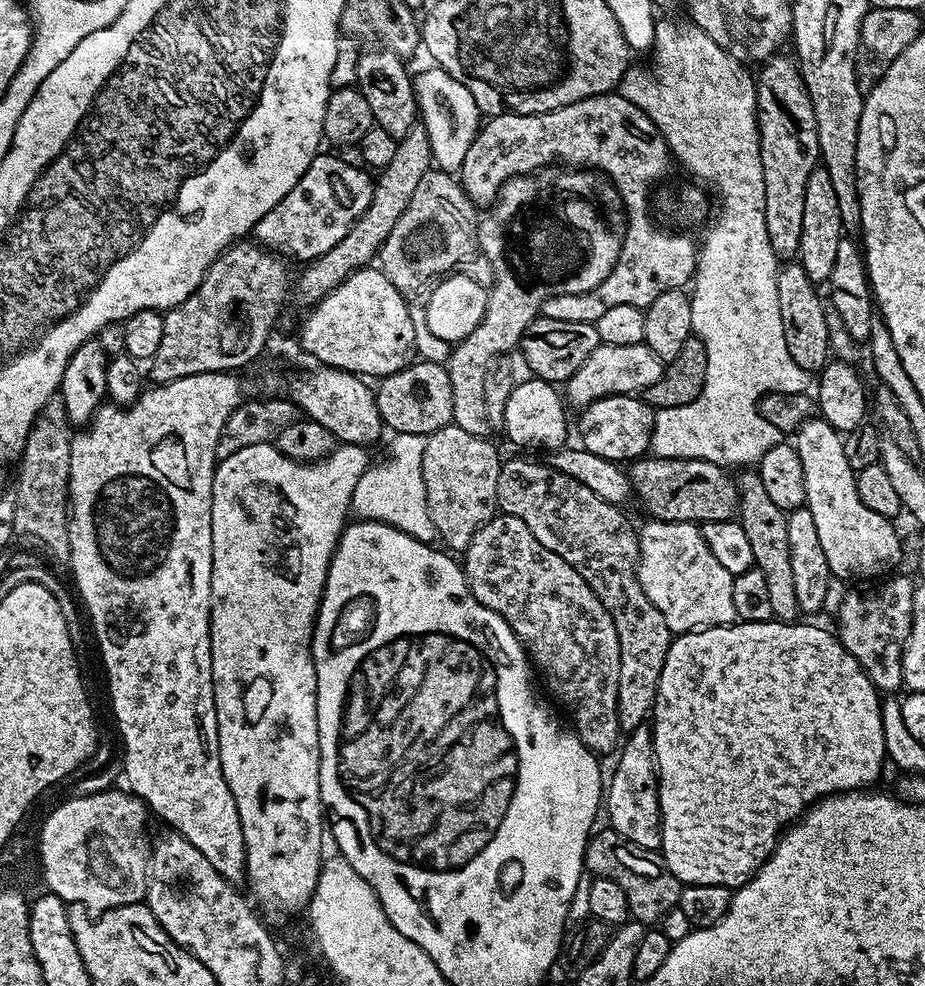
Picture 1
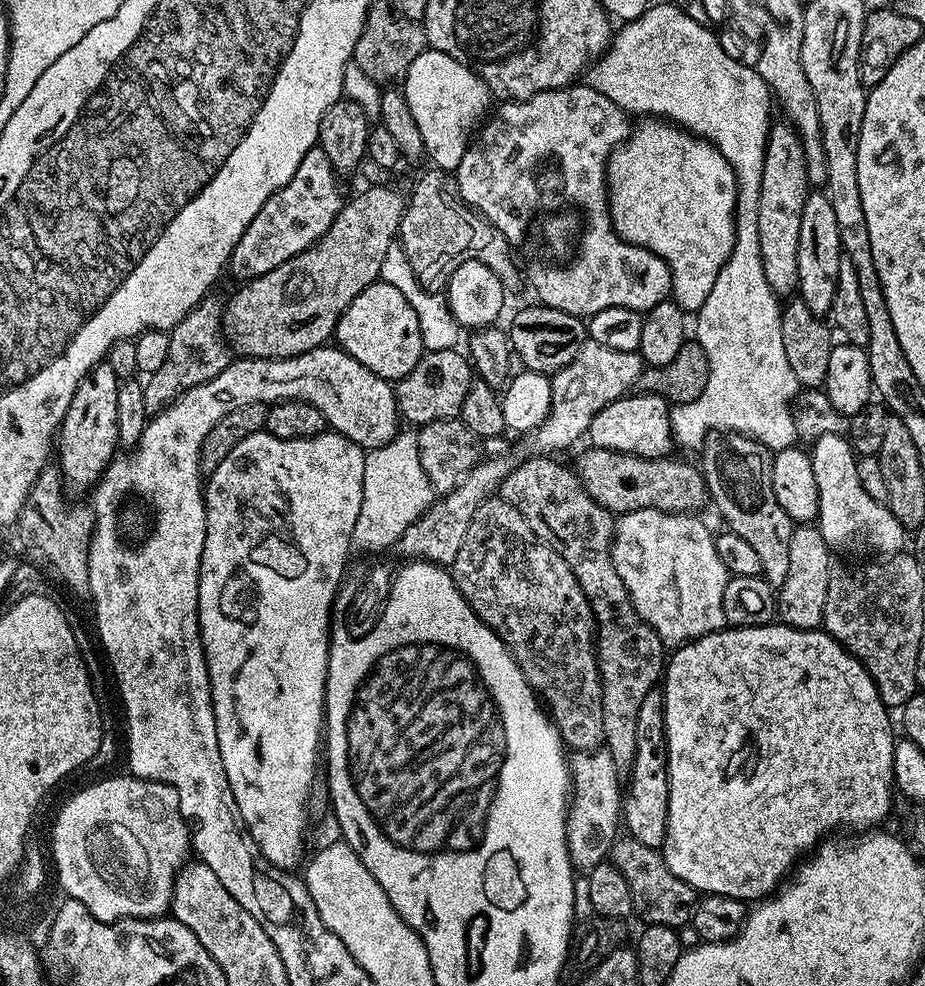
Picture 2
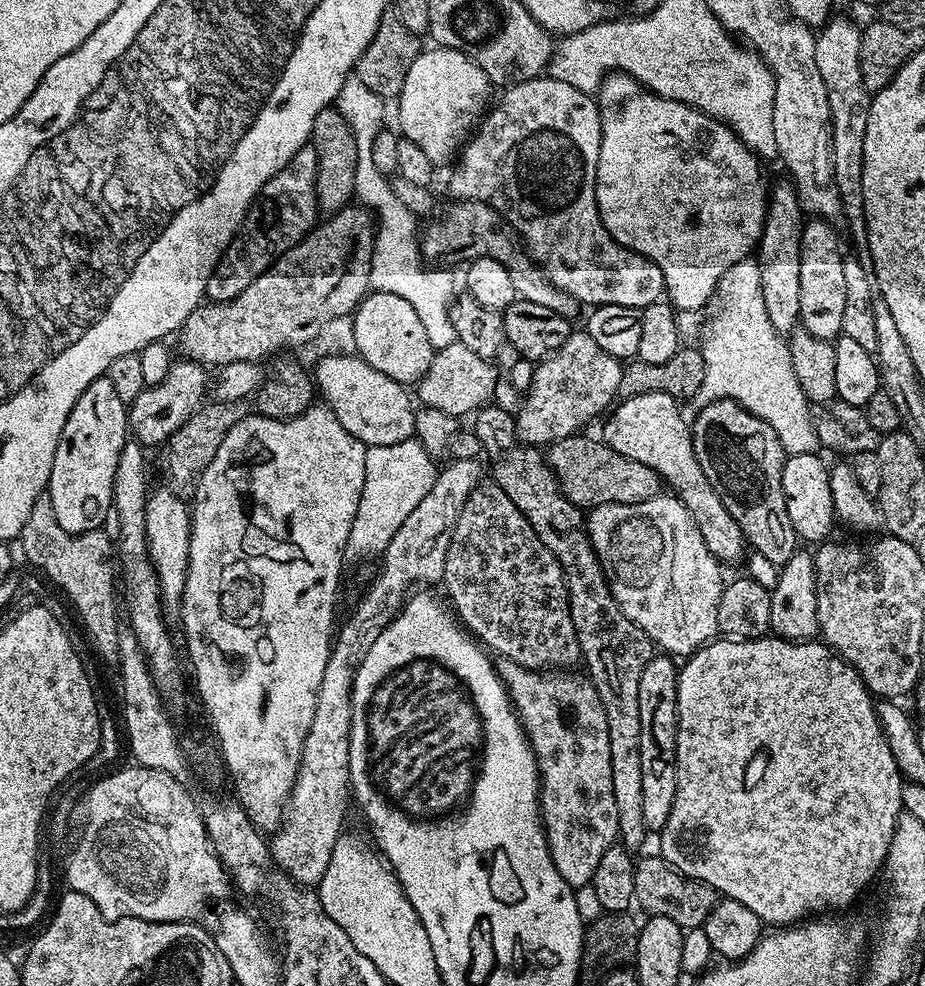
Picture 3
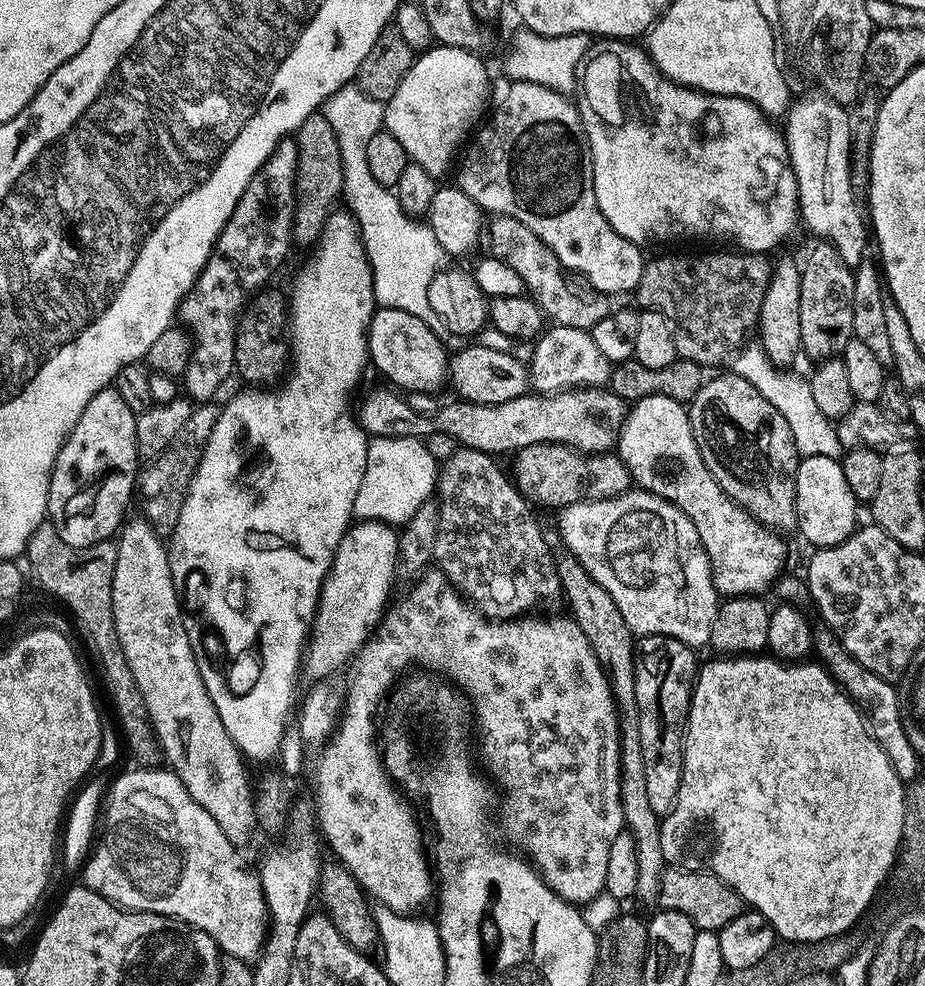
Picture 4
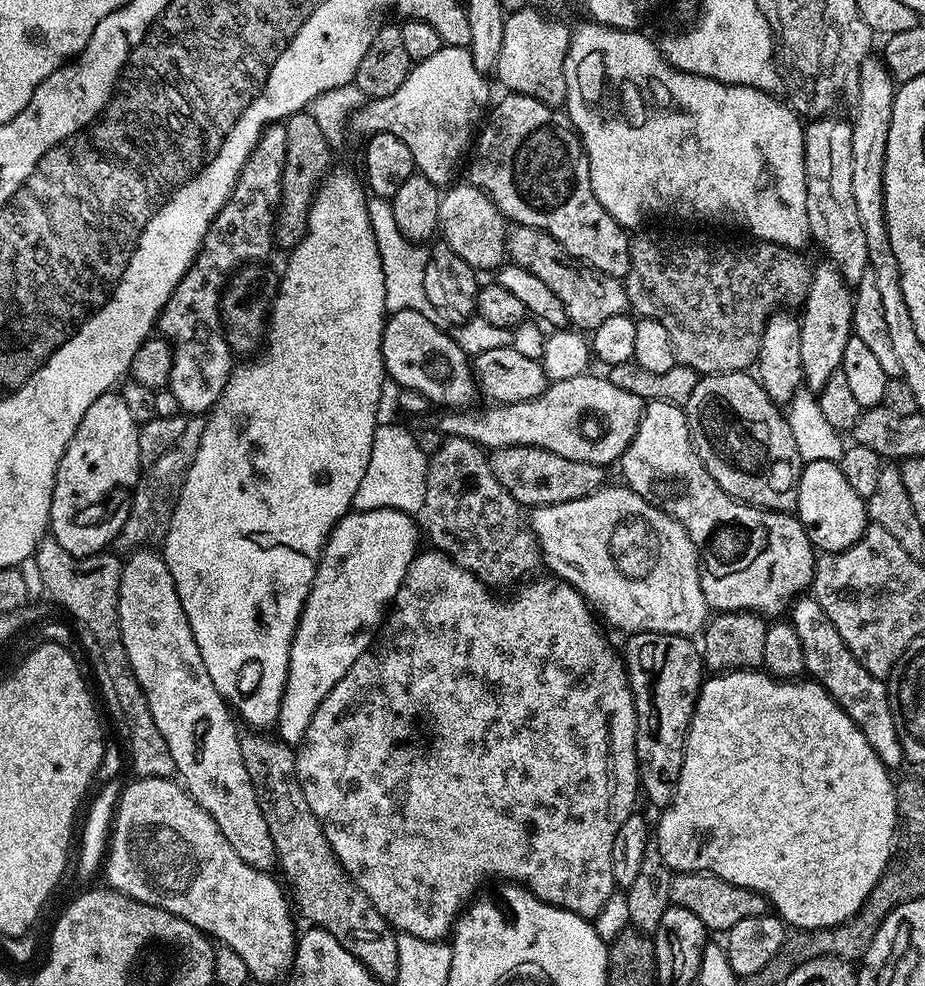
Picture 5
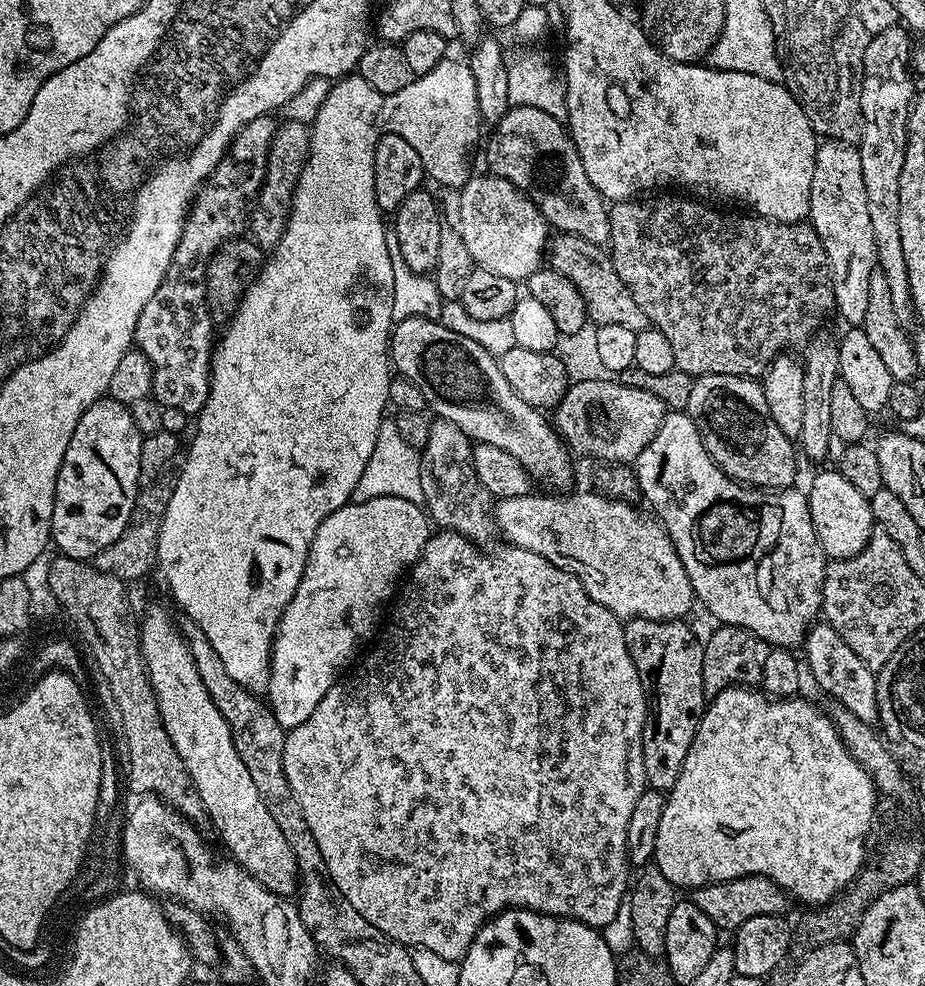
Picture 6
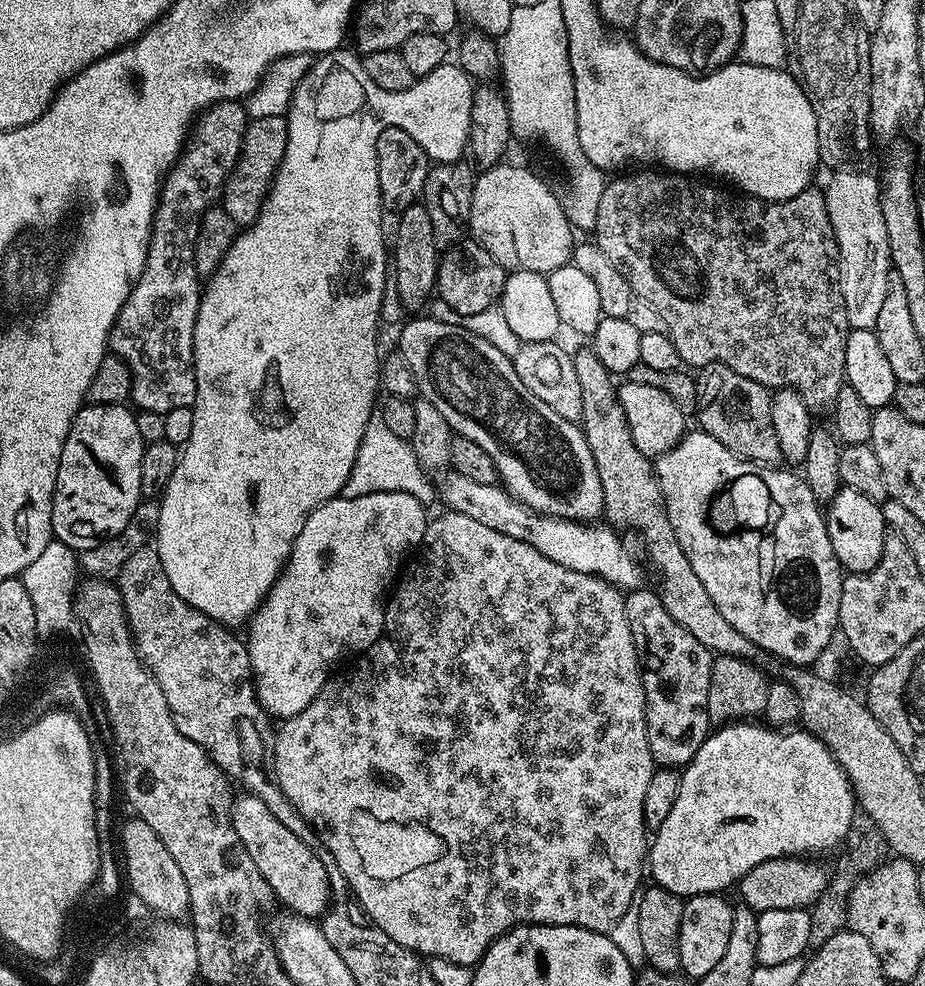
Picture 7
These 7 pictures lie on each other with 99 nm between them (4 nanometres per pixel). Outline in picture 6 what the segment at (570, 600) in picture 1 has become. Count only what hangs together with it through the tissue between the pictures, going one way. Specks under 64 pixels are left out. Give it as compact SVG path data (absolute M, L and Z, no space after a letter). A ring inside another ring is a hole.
M439 418L431 421L426 446L419 449L423 507L437 529L457 532L473 544L484 546L492 535L497 535L498 529L494 497L488 493L486 486L482 486L482 482L478 482L478 474L474 474L472 445L473 441L462 430L458 430L454 422Z

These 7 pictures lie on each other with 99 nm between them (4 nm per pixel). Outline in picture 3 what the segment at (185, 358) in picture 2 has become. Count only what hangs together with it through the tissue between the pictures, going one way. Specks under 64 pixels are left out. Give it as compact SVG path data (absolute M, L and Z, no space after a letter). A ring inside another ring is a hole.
M180 358L173 362L170 374L166 374L158 386L144 387L128 410L128 426L134 439L148 450L159 444L167 445L176 431L205 403L204 391L210 388L208 372L205 365Z

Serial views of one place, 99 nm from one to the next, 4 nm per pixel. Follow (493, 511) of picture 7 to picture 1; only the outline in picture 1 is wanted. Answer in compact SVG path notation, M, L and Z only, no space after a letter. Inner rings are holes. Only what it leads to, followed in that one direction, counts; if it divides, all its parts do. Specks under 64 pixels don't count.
M649 519L647 523L638 528L640 558L636 573L642 590L646 590L646 598L662 610L668 629L679 634L737 623L733 576L710 554L703 531L686 522Z

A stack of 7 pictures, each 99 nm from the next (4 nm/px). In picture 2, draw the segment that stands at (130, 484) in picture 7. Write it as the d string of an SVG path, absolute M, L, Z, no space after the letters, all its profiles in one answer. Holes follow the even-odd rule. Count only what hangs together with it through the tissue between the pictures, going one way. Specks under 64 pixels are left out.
M107 362L94 365L82 378L68 412L60 424L58 433L58 467L65 485L69 489L87 493L95 488L100 477L104 475L109 464L117 455L120 444L118 438L118 390L121 381L116 378L114 370Z

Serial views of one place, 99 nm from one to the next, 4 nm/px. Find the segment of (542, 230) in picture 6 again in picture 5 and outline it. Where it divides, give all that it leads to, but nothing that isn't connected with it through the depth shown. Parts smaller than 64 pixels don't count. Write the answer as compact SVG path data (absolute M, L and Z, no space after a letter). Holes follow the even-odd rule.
M467 182L461 184L441 195L439 224L443 243L477 271L493 271L501 267L506 258L507 219L484 192Z

